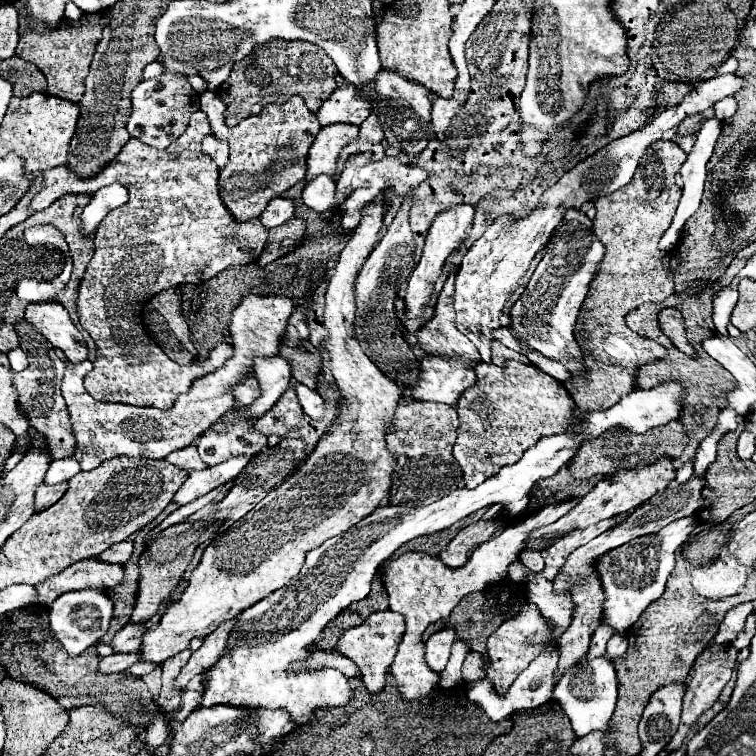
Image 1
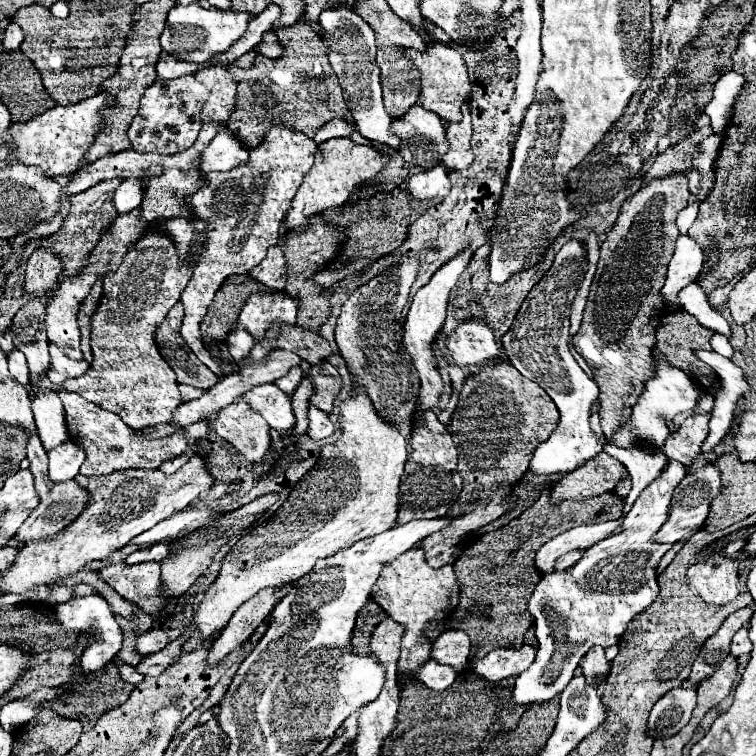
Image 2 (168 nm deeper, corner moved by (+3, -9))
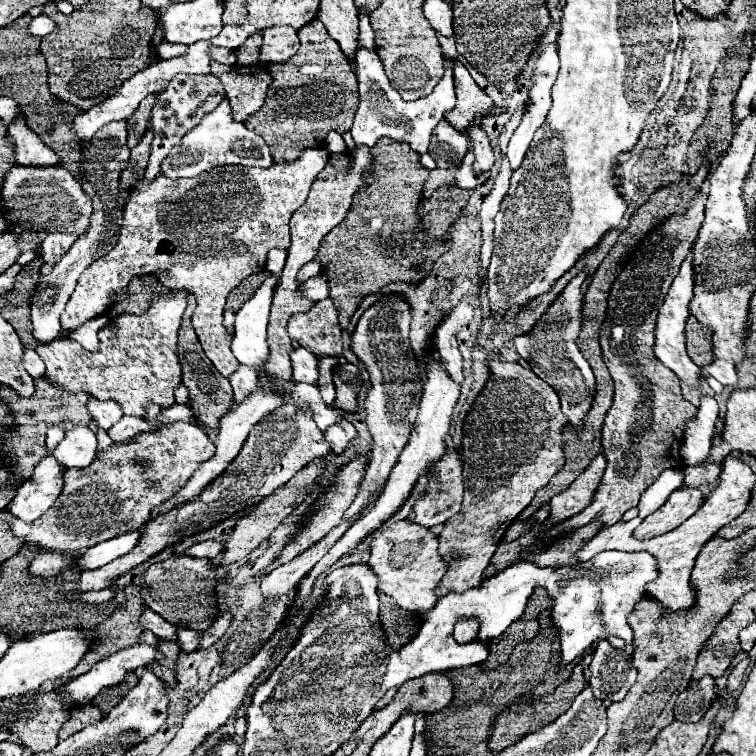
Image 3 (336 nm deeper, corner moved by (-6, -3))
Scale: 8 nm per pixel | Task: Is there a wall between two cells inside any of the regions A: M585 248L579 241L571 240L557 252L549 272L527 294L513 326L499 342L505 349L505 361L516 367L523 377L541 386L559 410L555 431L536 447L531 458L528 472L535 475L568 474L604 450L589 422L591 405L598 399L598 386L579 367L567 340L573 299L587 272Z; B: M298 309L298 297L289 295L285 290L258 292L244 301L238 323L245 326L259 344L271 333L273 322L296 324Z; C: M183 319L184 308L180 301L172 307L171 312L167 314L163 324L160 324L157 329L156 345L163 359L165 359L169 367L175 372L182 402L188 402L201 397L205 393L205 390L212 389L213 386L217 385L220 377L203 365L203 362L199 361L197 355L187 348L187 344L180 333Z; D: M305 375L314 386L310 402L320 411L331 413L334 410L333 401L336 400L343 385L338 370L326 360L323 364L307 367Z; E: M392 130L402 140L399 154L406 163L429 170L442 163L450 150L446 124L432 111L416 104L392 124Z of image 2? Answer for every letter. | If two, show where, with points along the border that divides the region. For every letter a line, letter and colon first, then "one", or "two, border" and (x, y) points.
A: one
B: one
C: two, border (178, 384), (191, 384), (204, 390)
D: one
E: one

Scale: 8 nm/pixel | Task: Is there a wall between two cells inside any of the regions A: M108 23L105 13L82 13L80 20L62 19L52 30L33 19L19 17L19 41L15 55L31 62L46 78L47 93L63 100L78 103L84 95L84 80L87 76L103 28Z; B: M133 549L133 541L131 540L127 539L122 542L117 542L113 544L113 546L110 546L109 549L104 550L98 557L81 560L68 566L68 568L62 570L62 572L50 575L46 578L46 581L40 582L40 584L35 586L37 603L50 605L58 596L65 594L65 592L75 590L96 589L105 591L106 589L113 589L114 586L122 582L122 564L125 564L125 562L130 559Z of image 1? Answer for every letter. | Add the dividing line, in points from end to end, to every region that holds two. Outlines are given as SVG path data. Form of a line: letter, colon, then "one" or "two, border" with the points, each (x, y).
A: one
B: two, border (96, 559), (109, 562), (121, 564)

